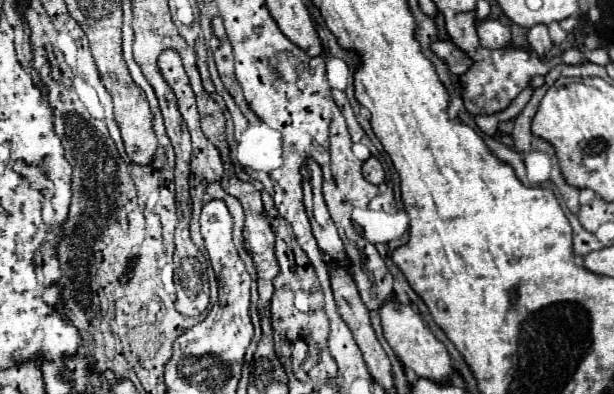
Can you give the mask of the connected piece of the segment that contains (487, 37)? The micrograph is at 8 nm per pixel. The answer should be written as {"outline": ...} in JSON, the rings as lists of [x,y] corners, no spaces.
{"outline":[[[484,20],[478,24],[480,44],[484,48],[506,48],[510,44],[510,28],[504,26],[500,20]]]}

